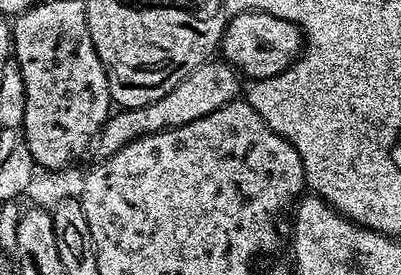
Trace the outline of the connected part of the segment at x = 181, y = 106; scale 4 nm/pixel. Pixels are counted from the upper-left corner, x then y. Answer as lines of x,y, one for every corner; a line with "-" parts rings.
207,61
200,65
186,79
182,79
181,83
176,84
162,99
144,108
119,110
111,114
94,139
94,149
100,153
99,156
107,159
122,147
146,134
160,133
162,130
184,126
186,123
193,122
194,119
212,114
226,104
231,104
239,96
239,74
227,62
214,62

